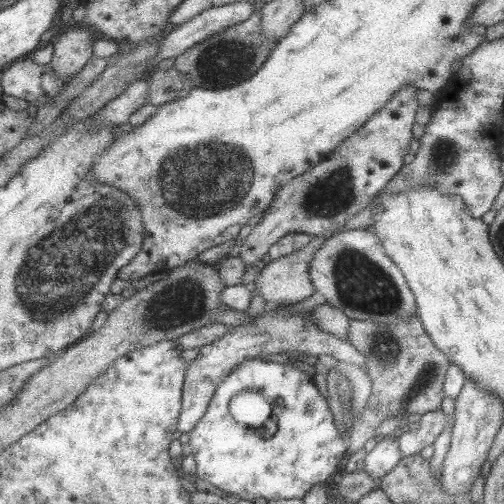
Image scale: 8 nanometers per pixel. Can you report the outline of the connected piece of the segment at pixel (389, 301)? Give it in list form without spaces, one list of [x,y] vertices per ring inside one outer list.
[[[370,228],[340,231],[328,237],[309,266],[316,292],[350,319],[388,324],[417,316],[416,297],[403,272],[384,252],[380,238]]]

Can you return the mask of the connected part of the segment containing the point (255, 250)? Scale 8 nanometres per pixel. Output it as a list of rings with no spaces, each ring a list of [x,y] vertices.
[[[406,85],[394,93],[394,97],[364,126],[345,138],[326,158],[316,162],[314,168],[292,179],[277,192],[259,223],[246,239],[239,242],[236,255],[244,264],[249,266],[262,260],[269,248],[287,234],[320,236],[336,232],[348,222],[348,218],[356,216],[375,200],[404,166],[404,156],[408,154],[409,142],[414,138],[412,126],[416,122],[416,110],[420,106],[416,90],[414,85]]]

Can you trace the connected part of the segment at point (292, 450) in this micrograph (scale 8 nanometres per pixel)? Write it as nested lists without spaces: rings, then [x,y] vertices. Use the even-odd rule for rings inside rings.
[[[264,358],[248,359],[232,370],[218,385],[206,414],[189,434],[191,453],[197,463],[197,478],[230,493],[230,496],[238,494],[240,499],[251,501],[256,498],[266,498],[268,501],[303,499],[312,487],[324,483],[336,472],[348,448],[348,439],[345,439],[338,431],[329,402],[320,394],[313,377],[296,366],[280,364],[276,363],[275,359],[265,360]],[[242,390],[260,390],[268,403],[272,405],[274,413],[278,416],[276,420],[278,431],[270,440],[264,440],[259,431],[254,428],[238,429],[231,423],[229,402]]]

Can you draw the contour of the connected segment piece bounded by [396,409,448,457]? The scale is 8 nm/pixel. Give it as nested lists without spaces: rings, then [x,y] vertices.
[[[440,410],[426,412],[413,420],[412,425],[397,438],[402,457],[419,454],[424,448],[432,445],[447,425],[448,416]]]

